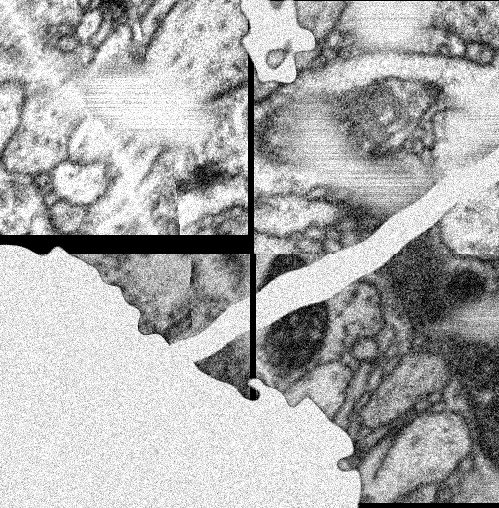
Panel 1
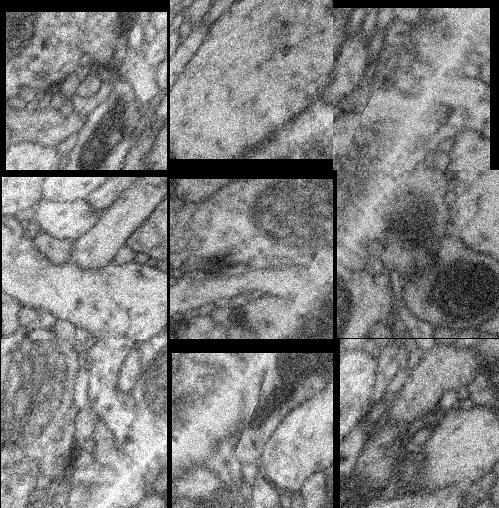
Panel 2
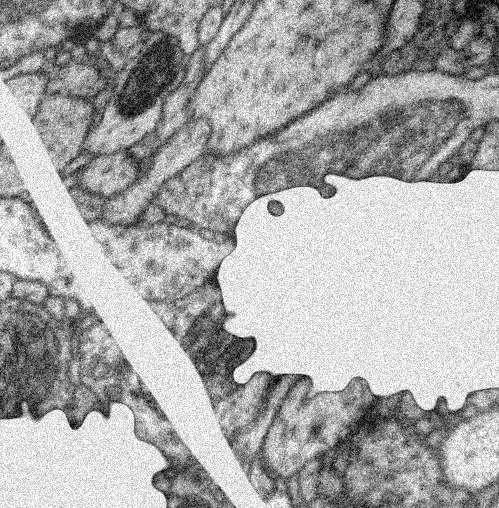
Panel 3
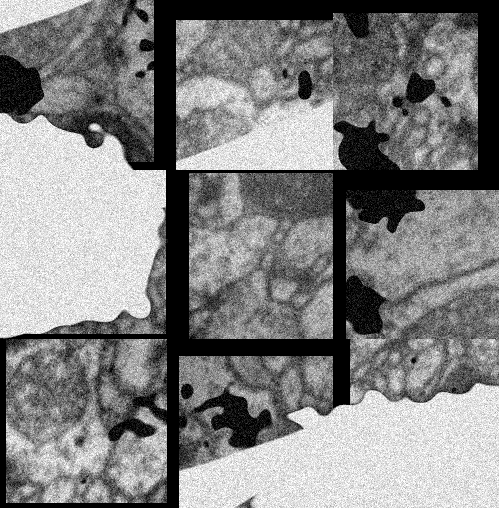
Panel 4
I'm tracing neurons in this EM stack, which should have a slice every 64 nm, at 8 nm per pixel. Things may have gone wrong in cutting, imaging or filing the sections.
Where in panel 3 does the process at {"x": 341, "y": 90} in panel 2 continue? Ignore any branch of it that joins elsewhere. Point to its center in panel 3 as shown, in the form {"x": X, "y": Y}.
{"x": 403, "y": 24}

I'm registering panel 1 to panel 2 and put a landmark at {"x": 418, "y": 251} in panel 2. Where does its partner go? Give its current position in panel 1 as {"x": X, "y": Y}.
{"x": 408, "y": 256}

